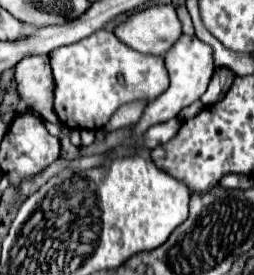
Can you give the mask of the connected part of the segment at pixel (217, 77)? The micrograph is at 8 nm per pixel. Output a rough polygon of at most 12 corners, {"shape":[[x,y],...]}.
{"shape":[[214,72],[206,94],[204,106],[210,106],[222,98],[222,72]]}

